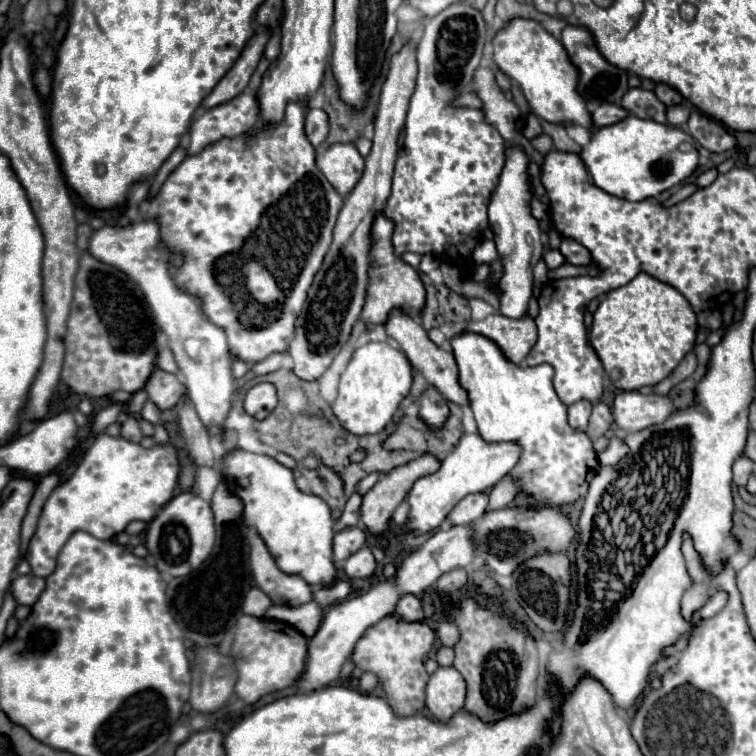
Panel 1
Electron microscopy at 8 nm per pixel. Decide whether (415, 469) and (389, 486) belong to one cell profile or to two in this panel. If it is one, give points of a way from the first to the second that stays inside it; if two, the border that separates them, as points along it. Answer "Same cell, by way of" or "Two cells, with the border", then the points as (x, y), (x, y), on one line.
Same cell, by way of (402, 478)

